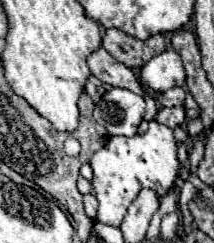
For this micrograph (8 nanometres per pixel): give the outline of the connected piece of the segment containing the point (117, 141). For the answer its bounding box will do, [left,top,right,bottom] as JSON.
[90,120,178,226]

